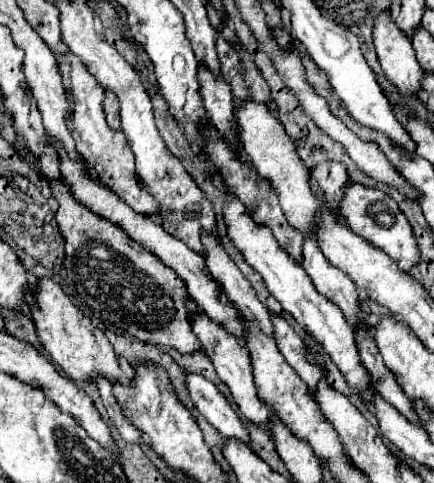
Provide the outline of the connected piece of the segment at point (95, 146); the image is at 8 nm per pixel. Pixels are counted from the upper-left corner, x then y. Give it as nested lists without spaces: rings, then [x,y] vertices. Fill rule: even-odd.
[[[71,52],[65,54],[63,60],[59,60],[59,72],[63,78],[63,86],[67,90],[67,96],[71,100],[71,114],[67,118],[67,126],[73,132],[79,154],[83,154],[83,158],[87,158],[87,162],[97,168],[101,180],[107,186],[111,186],[111,190],[115,194],[119,194],[119,198],[123,198],[123,202],[127,202],[135,212],[157,214],[159,212],[157,202],[151,198],[151,194],[145,188],[141,188],[141,184],[135,176],[135,160],[133,160],[133,154],[131,154],[123,134],[111,130],[105,122],[105,114],[103,114],[103,94],[105,92],[103,92],[103,88],[87,72],[83,62]]]

